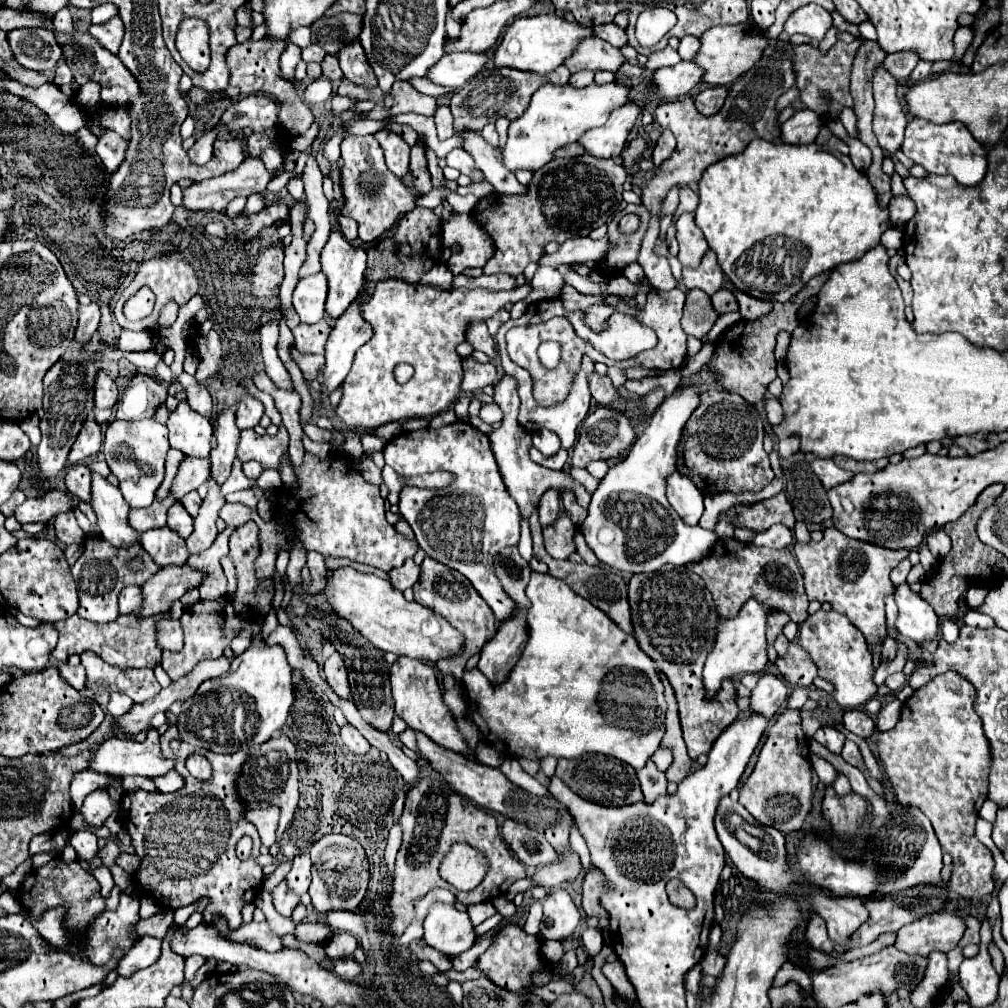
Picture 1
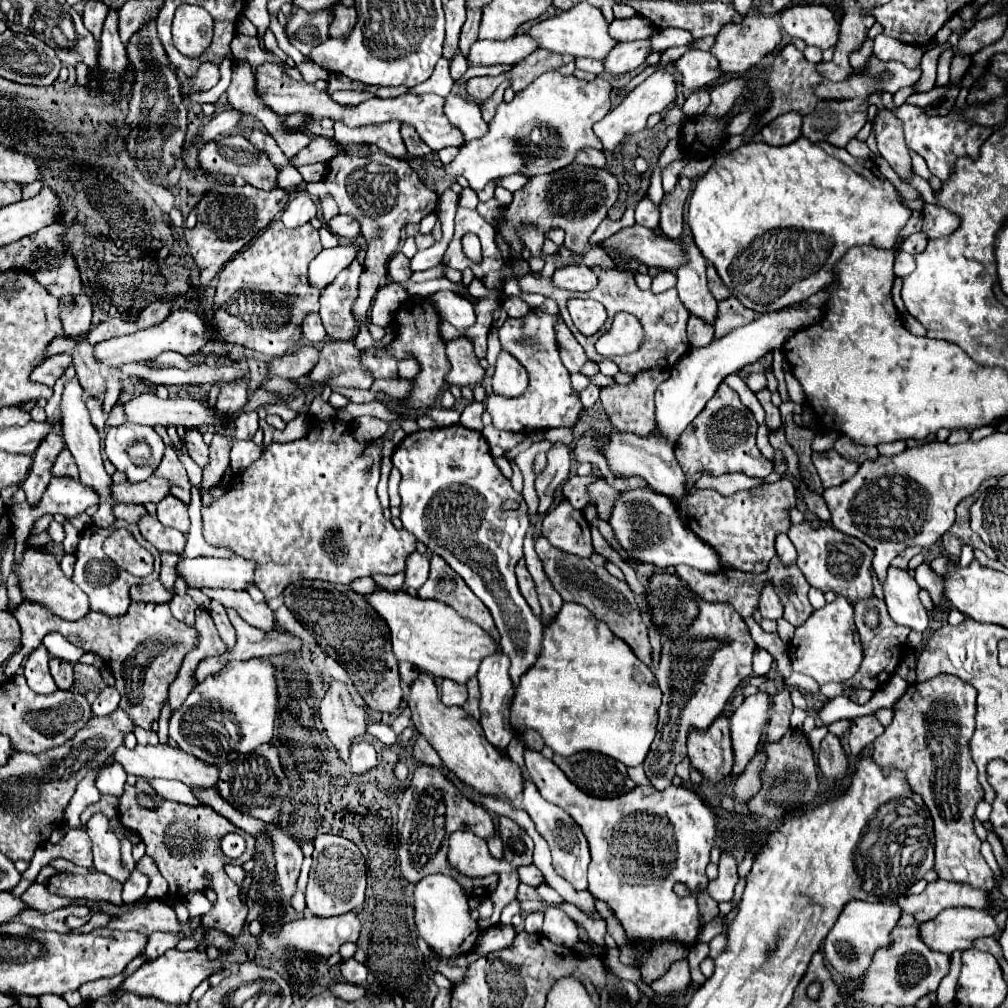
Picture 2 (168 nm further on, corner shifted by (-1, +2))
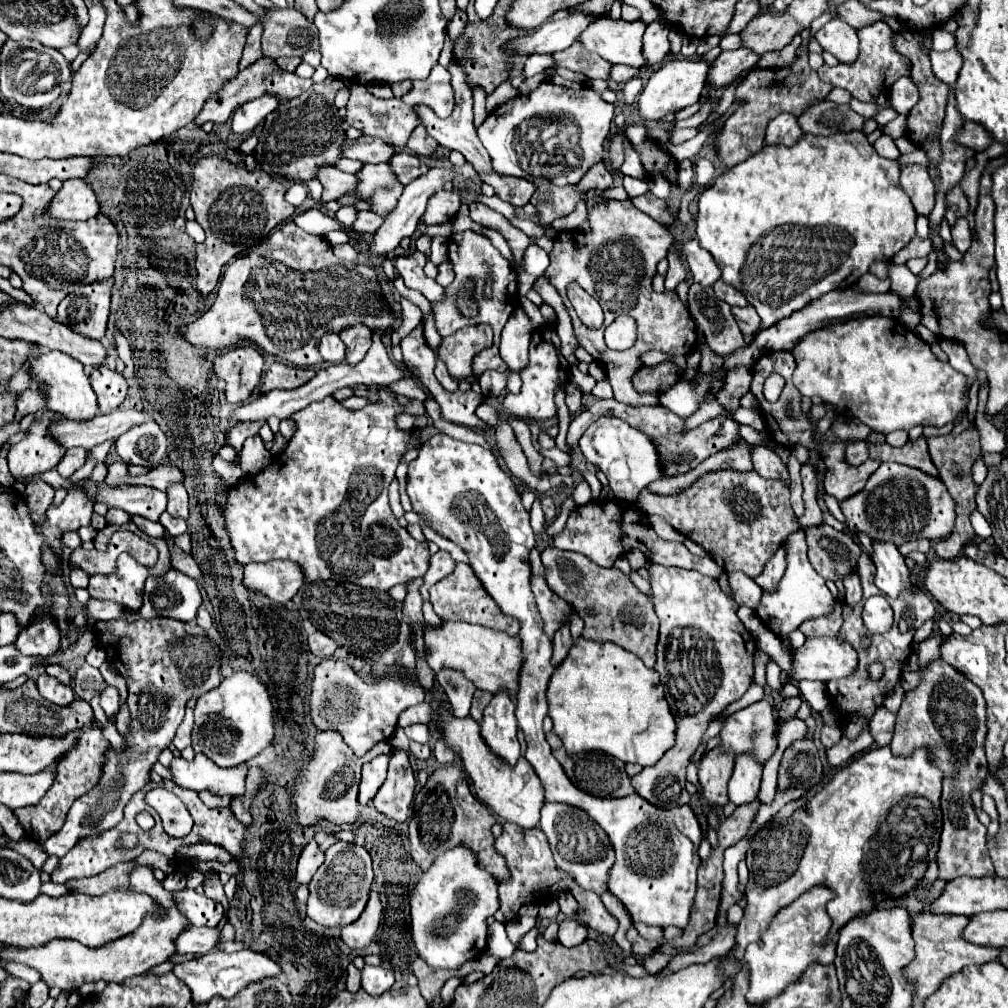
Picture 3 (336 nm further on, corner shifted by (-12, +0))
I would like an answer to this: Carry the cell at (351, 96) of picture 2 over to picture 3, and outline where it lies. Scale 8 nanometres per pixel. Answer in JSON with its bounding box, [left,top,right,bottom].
[345,84,421,148]

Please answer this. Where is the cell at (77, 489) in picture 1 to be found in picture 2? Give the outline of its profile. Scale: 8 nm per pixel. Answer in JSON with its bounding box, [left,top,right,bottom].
[52,450,80,478]

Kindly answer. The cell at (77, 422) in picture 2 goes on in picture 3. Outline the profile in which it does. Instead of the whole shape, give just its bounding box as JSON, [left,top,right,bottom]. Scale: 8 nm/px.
[23,350,97,420]

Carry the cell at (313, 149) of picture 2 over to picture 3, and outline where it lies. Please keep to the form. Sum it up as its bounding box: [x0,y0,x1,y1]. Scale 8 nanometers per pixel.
[343,136,395,164]

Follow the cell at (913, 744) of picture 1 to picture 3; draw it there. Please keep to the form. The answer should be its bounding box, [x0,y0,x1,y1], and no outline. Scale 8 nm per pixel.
[891,658,995,880]

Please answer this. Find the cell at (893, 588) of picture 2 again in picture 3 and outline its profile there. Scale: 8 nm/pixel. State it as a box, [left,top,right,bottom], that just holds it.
[873,542,913,598]

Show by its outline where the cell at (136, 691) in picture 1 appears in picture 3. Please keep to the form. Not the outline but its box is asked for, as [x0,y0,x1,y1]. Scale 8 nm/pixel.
[71,664,107,702]

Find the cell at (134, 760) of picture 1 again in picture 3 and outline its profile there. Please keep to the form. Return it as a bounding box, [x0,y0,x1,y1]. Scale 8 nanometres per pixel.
[171,754,247,796]

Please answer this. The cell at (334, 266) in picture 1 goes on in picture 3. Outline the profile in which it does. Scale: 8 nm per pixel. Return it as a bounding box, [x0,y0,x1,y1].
[339,324,371,366]

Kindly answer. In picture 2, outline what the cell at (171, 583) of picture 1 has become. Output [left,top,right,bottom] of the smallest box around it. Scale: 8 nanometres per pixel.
[176,556,254,590]

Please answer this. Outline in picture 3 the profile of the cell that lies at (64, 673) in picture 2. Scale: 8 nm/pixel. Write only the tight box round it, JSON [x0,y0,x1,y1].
[45,664,71,684]

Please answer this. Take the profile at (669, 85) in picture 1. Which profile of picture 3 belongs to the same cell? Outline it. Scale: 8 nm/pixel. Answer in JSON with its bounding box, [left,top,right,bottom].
[709,48,759,88]

